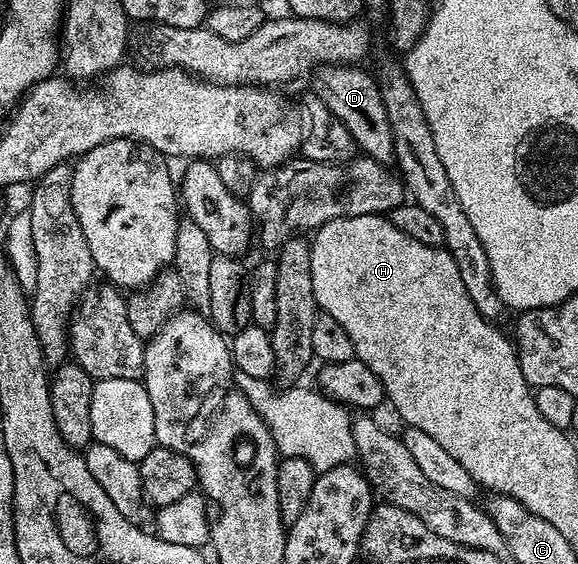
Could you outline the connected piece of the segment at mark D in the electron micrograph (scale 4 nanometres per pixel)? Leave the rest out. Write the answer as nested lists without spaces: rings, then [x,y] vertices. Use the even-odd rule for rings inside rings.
[[[324,64],[315,77],[314,88],[325,107],[343,124],[345,133],[355,140],[358,152],[375,161],[390,162],[395,156],[395,136],[385,111],[378,80],[370,77],[358,64]]]

